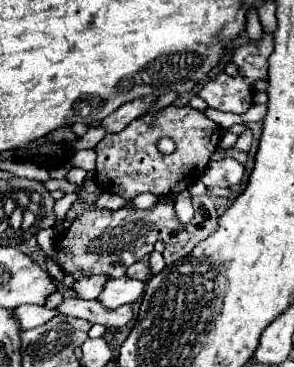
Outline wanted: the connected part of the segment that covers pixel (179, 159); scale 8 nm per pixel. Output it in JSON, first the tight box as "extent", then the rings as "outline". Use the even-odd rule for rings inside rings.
{"extent":[95,105,221,205],"outline":[[[169,105],[165,109],[145,113],[143,117],[131,121],[119,133],[107,133],[99,145],[95,147],[97,153],[97,167],[95,167],[95,181],[101,191],[109,191],[121,195],[127,205],[133,205],[133,199],[139,193],[153,193],[157,197],[173,197],[203,175],[209,165],[211,155],[217,151],[221,137],[221,127],[207,119],[201,111],[185,105]],[[169,137],[175,141],[175,151],[171,155],[163,155],[157,149],[159,139]]]}

